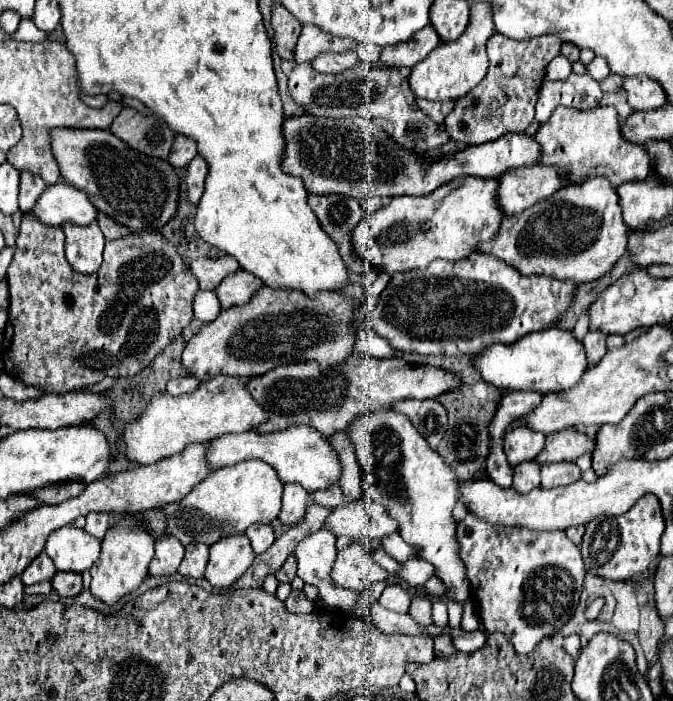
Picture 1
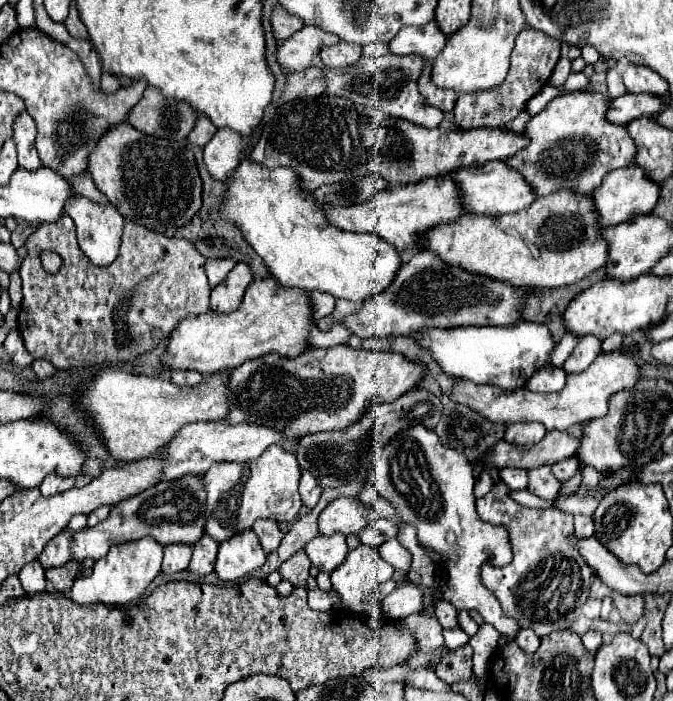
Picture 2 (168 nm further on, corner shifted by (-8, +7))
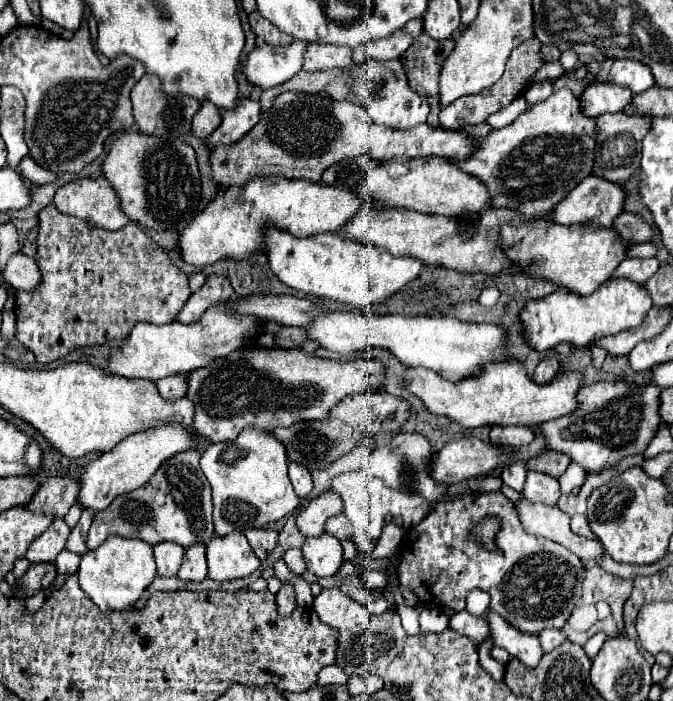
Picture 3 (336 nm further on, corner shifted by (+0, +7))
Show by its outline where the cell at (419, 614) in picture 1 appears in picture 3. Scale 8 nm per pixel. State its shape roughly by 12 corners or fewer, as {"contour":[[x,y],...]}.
{"contour":[[467,610],[449,620],[449,628],[471,638],[479,648],[491,640],[485,616],[473,616]]}

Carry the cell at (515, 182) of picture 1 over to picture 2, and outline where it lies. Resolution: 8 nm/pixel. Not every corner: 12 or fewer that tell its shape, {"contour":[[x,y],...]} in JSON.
{"contour":[[503,160],[451,176],[473,214],[503,216],[537,200]]}

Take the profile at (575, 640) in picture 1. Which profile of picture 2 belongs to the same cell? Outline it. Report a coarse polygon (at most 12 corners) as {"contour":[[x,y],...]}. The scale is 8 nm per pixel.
{"contour":[[601,632],[581,636],[585,650],[595,654],[603,642]]}

